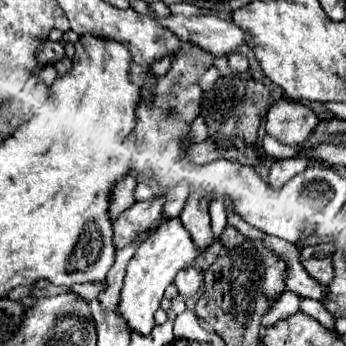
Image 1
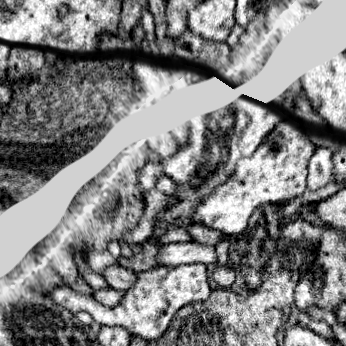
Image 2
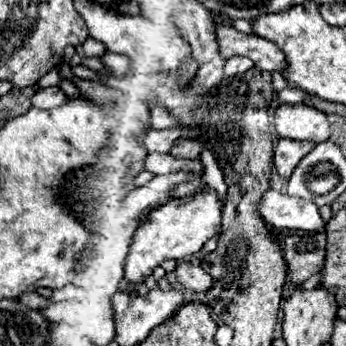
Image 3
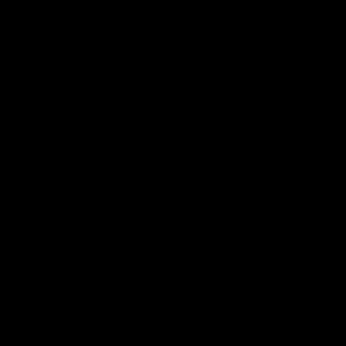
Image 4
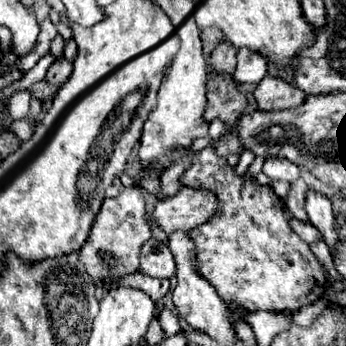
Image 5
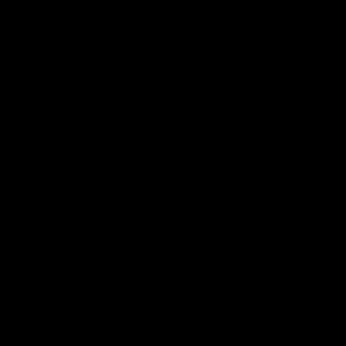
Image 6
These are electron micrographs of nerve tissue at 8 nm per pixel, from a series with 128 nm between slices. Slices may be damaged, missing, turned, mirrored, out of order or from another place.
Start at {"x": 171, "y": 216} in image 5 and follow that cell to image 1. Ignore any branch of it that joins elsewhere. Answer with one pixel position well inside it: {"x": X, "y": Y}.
{"x": 274, "y": 219}

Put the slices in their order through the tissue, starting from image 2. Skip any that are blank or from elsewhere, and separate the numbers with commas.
2, 3, 1, 5

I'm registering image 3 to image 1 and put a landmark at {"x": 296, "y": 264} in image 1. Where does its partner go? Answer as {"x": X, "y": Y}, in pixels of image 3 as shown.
{"x": 294, "y": 252}

